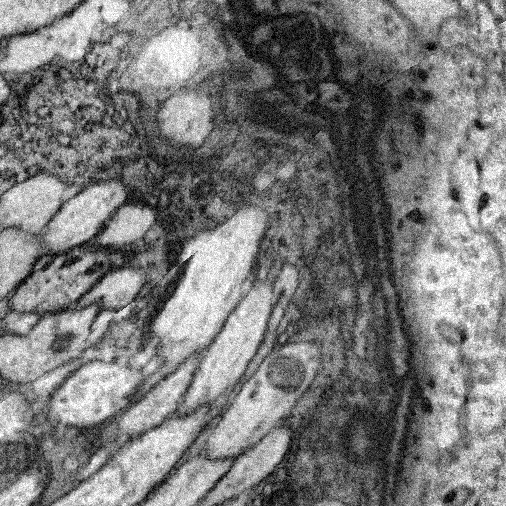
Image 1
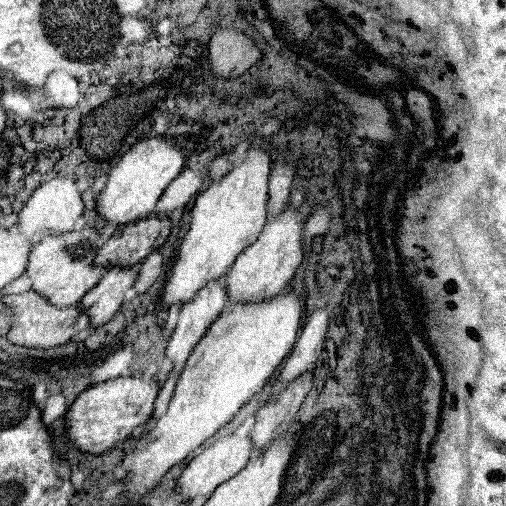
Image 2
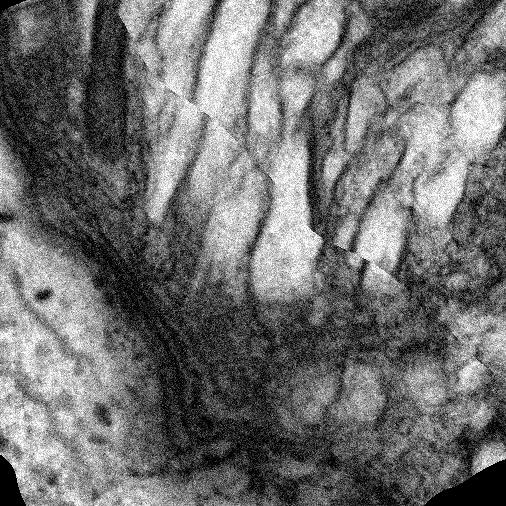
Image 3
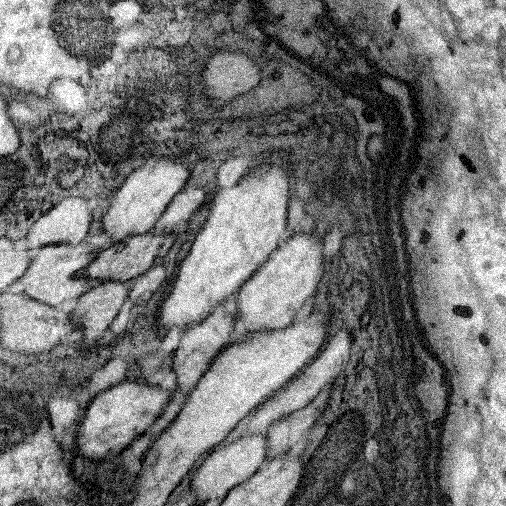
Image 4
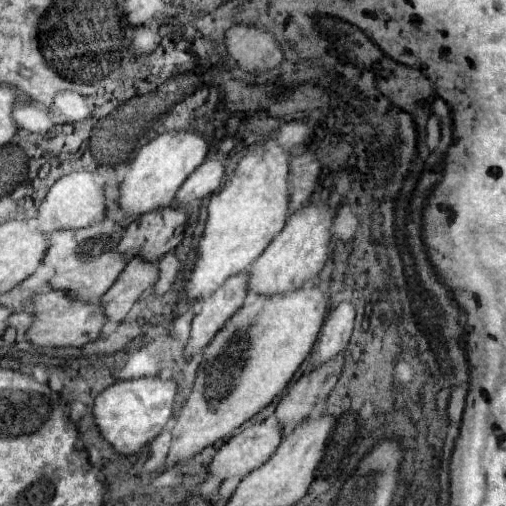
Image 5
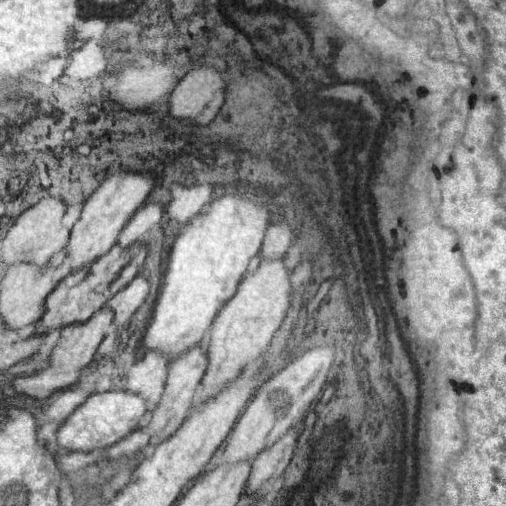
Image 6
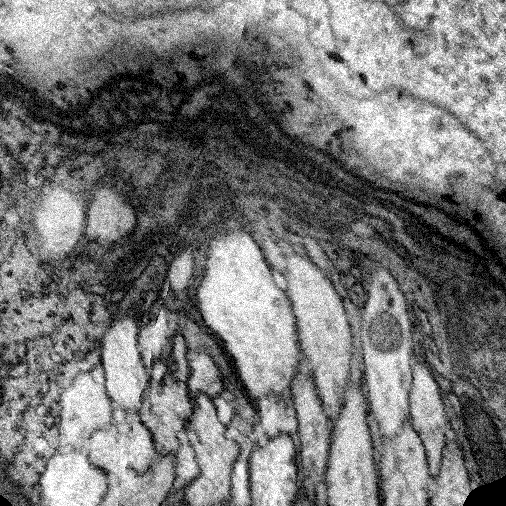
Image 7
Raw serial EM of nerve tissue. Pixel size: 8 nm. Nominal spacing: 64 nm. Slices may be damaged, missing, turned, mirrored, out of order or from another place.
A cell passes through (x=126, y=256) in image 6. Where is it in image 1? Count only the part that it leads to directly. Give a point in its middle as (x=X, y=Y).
(x=55, y=284)

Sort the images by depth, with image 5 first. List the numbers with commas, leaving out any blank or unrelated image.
5, 2, 4, 3, 6, 7, 1

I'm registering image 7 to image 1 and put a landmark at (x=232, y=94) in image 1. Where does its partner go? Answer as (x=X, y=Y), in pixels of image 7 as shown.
(x=125, y=192)

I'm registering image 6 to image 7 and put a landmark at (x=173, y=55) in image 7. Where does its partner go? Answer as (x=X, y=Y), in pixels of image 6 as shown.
(x=340, y=47)

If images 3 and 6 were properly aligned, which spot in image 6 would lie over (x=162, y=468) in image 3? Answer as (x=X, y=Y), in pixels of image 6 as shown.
(x=421, y=95)

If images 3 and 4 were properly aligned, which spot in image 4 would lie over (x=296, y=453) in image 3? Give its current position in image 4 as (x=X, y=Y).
(x=296, y=57)

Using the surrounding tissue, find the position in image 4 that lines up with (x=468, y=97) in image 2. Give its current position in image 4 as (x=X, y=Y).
(x=453, y=87)

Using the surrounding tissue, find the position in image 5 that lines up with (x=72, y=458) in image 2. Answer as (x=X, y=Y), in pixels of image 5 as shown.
(x=94, y=460)

